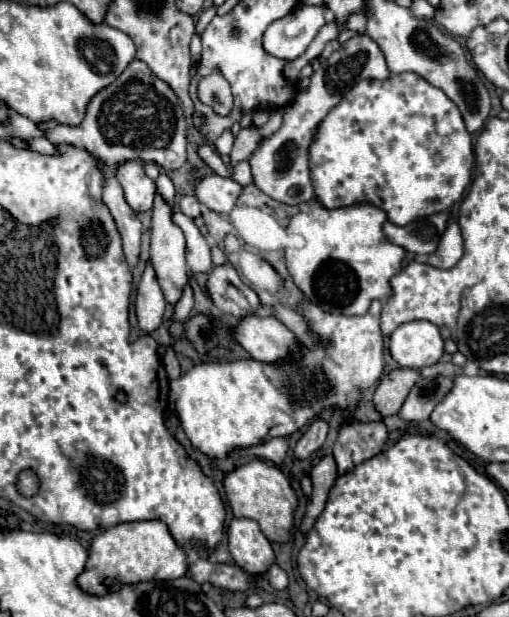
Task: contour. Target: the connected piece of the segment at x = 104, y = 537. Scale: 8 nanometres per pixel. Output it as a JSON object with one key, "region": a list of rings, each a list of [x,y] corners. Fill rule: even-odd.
{"region":[[[155,519],[155,521],[121,523],[99,533],[89,547],[89,565],[85,567],[85,573],[81,573],[77,581],[85,591],[93,595],[101,595],[105,593],[105,585],[103,585],[105,577],[113,577],[125,585],[131,585],[133,581],[177,579],[183,577],[185,573],[187,573],[185,551],[171,537],[167,525]]]}

